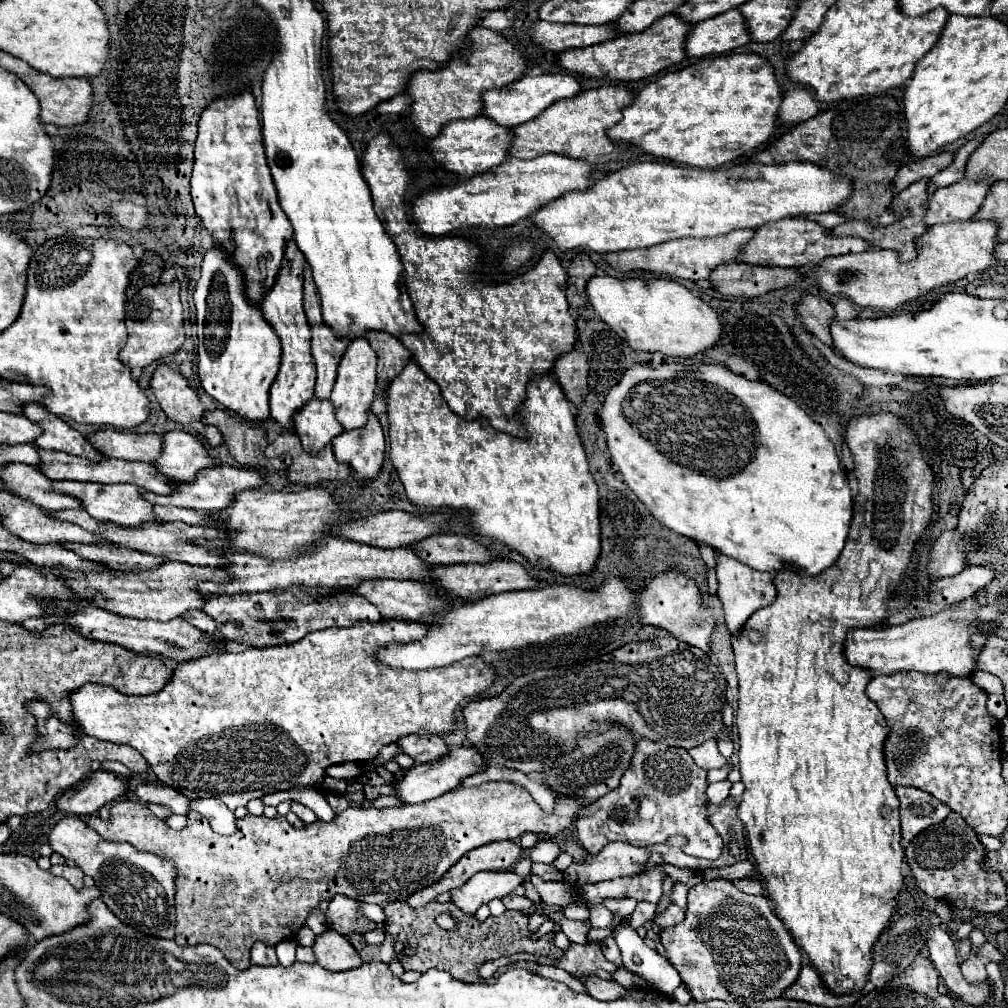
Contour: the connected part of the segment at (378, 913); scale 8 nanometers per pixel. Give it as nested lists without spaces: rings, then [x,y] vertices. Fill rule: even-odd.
[[[366,904],[366,906],[362,906],[362,910],[364,910],[364,914],[366,914],[370,920],[374,920],[374,922],[378,922],[378,924],[384,924],[384,922],[386,922],[386,916],[384,916],[382,906]]]

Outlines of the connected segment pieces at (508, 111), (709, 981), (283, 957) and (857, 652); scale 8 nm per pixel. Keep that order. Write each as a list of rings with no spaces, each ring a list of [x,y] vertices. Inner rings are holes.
[[[540,74],[540,76],[526,76],[518,82],[512,82],[510,86],[504,88],[494,88],[486,90],[482,94],[482,106],[484,106],[484,116],[494,120],[500,126],[512,128],[516,124],[524,124],[528,120],[534,120],[540,112],[544,112],[550,104],[562,98],[572,98],[580,92],[580,84],[574,76],[570,74]]]
[[[712,880],[700,882],[688,892],[688,910],[684,922],[672,928],[664,928],[660,934],[660,942],[666,948],[668,962],[678,970],[684,986],[692,992],[694,1000],[724,1000],[724,1002],[760,1002],[782,996],[790,984],[800,974],[802,956],[800,948],[784,928],[784,924],[774,916],[770,908],[770,900],[764,896],[750,896],[740,892],[728,880]]]
[[[284,940],[282,944],[276,946],[276,954],[282,966],[292,966],[296,962],[296,942],[294,940]]]
[[[966,598],[960,604],[948,606],[938,614],[914,618],[898,626],[874,626],[874,628],[854,628],[846,636],[844,656],[848,664],[862,666],[870,674],[894,674],[894,672],[948,672],[952,676],[968,676],[974,670],[976,656],[980,654],[968,642],[972,634],[978,634],[976,618],[980,604],[974,598]]]

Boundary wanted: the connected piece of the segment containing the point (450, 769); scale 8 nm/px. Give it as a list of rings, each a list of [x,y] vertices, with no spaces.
[[[452,748],[446,756],[442,756],[436,762],[428,762],[428,764],[418,764],[412,766],[402,780],[392,780],[396,784],[396,796],[404,802],[404,804],[420,804],[424,800],[442,796],[446,792],[450,792],[452,788],[456,788],[462,778],[472,776],[476,772],[482,772],[486,768],[484,758],[476,752],[476,748]]]

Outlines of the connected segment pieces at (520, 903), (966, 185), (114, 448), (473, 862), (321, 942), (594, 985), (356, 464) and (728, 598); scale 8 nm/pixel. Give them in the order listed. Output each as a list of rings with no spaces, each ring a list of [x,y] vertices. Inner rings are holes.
[[[506,894],[500,898],[504,902],[504,906],[508,910],[530,910],[534,906],[534,902],[530,902],[528,898],[524,896],[516,896],[516,894]]]
[[[962,178],[960,182],[946,188],[938,188],[932,194],[924,216],[926,226],[970,220],[978,212],[988,190],[990,190],[990,184],[970,182],[968,178]]]
[[[102,428],[86,438],[106,458],[152,462],[162,448],[162,438],[158,434],[136,434],[114,428]]]
[[[494,842],[494,844],[486,844],[482,848],[474,848],[474,852],[468,852],[466,856],[462,856],[462,860],[458,860],[458,864],[454,864],[446,872],[446,876],[442,876],[442,880],[438,880],[438,884],[432,884],[430,888],[422,888],[422,890],[414,892],[414,896],[408,896],[406,902],[414,908],[424,906],[424,904],[432,902],[440,892],[462,886],[476,872],[508,870],[516,860],[522,858],[522,854],[524,854],[524,850],[516,842]]]
[[[326,930],[322,936],[318,936],[312,950],[318,958],[318,964],[332,972],[352,970],[362,964],[362,958],[354,950],[354,946],[348,942],[348,938],[334,930]]]
[[[586,976],[586,978],[578,978],[578,980],[586,986],[588,994],[596,1000],[616,1000],[616,998],[628,994],[628,990],[624,986],[618,986],[612,980],[602,980],[596,976]]]
[[[370,414],[370,420],[364,428],[342,432],[340,436],[334,438],[332,442],[334,454],[338,462],[346,462],[358,482],[368,482],[374,480],[384,462],[384,432],[374,414]]]
[[[718,554],[718,564],[716,564],[716,576],[718,576],[718,598],[724,606],[724,620],[732,636],[738,636],[744,630],[746,620],[760,608],[770,606],[776,598],[776,588],[772,584],[772,578],[768,572],[758,572],[752,570],[750,566],[728,558],[724,554]]]

